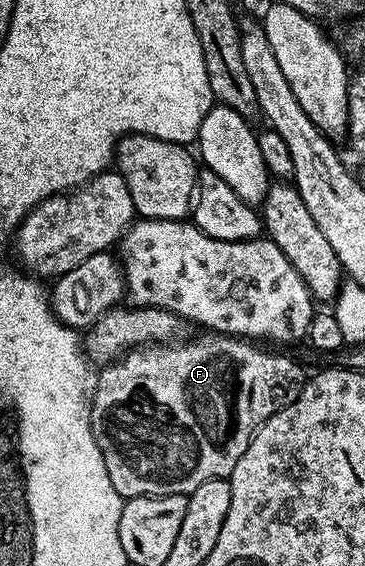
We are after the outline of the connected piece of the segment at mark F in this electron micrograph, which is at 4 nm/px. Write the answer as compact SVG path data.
M202 335L187 344L131 350L97 373L90 433L96 438L96 446L100 446L100 454L104 454L104 470L108 470L112 486L116 486L123 498L186 496L194 492L200 482L229 477L259 426L272 418L272 414L294 404L307 382L308 372L288 356L264 352L260 349L263 347L242 338Z

